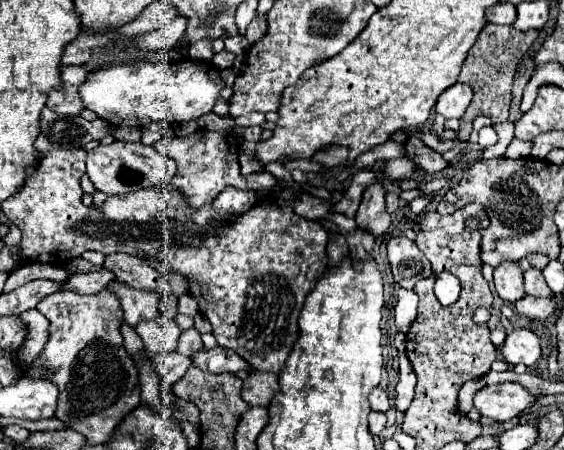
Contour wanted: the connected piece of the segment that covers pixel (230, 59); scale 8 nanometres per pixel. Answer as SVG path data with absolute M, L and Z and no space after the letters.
M222 50L222 52L214 54L212 64L214 64L218 70L226 70L226 68L232 68L232 66L234 66L234 58L236 58L236 54L230 54L230 52Z

